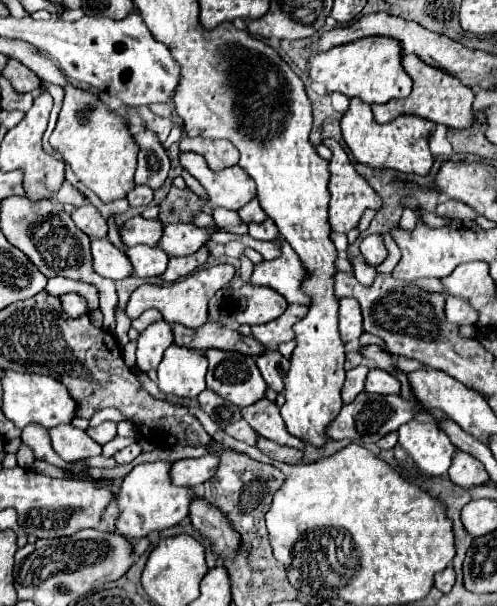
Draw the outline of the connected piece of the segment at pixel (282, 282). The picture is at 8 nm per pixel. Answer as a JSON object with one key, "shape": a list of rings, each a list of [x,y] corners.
{"shape":[[[282,244],[282,256],[272,262],[260,262],[254,266],[250,284],[268,286],[282,294],[288,302],[298,302],[310,306],[310,296],[302,292],[302,282],[306,280],[306,270],[302,260],[288,244]]]}

